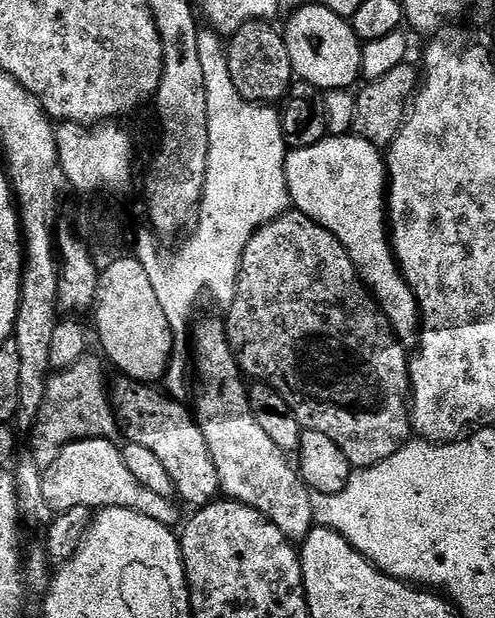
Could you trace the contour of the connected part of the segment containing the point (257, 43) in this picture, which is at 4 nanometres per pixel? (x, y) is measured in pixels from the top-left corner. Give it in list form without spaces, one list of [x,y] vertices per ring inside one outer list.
[[[269,20],[244,23],[229,38],[226,58],[228,71],[232,71],[232,83],[245,101],[278,103],[289,93],[295,80],[292,59],[288,55],[285,36],[273,29]]]

